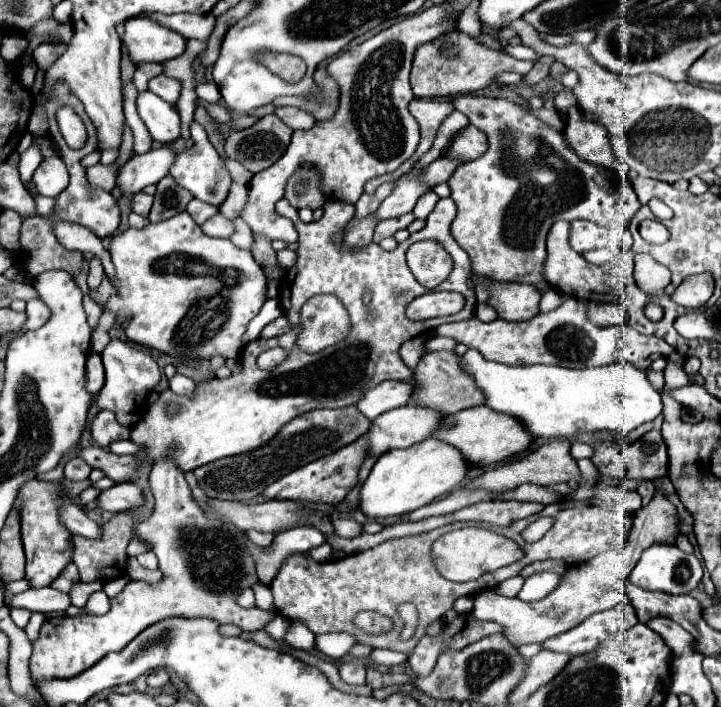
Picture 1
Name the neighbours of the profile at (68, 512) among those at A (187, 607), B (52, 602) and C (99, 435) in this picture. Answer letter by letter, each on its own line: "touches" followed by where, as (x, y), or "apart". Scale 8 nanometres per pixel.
A: apart
B: apart
C: apart

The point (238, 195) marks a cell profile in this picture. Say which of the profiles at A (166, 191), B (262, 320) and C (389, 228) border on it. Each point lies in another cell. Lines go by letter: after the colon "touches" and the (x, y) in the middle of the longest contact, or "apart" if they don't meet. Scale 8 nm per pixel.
A: apart
B: apart
C: apart

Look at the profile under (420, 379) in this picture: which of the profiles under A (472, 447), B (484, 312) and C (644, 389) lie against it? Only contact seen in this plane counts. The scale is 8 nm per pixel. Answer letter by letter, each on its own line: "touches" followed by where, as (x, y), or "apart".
A: touches (463, 409)
B: apart
C: touches (474, 379)

